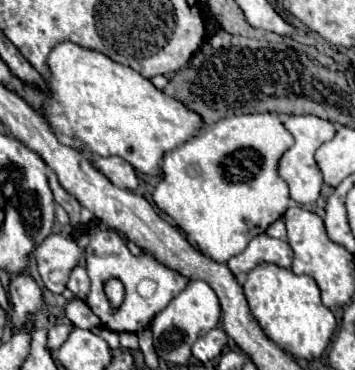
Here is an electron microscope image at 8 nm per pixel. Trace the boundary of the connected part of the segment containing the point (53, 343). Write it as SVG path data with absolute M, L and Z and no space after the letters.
M52 325L48 331L48 349L50 351L60 349L60 345L68 339L72 329L74 329L74 325Z

